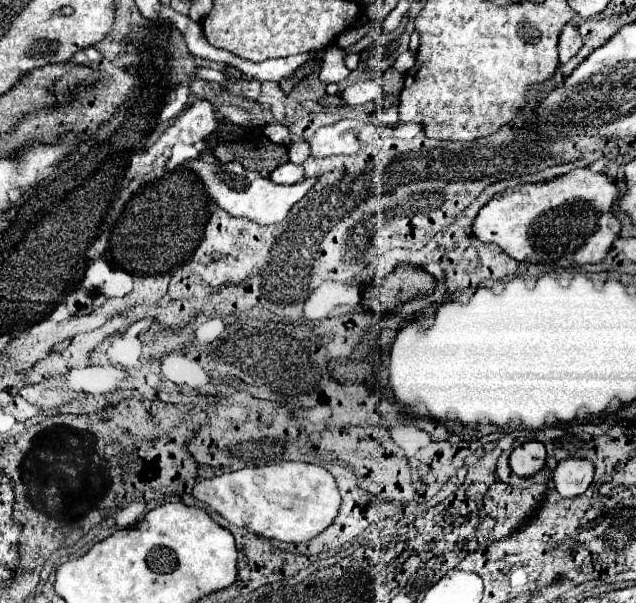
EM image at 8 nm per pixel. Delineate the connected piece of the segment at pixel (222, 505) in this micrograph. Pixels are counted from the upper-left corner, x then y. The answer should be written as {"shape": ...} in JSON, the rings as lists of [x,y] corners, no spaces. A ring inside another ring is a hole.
{"shape":[[[285,461],[263,467],[245,467],[193,487],[193,497],[217,511],[229,523],[245,527],[259,537],[285,543],[303,543],[325,531],[339,513],[341,495],[329,471],[319,465]]]}

